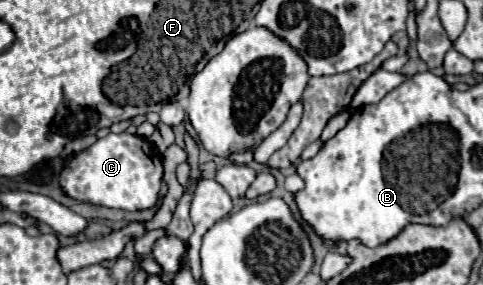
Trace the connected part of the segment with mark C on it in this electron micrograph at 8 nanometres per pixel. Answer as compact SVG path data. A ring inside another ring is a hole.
M109 133L107 137L97 139L89 149L73 155L59 175L63 195L81 203L123 211L157 207L161 181L161 153L145 137L129 133Z

